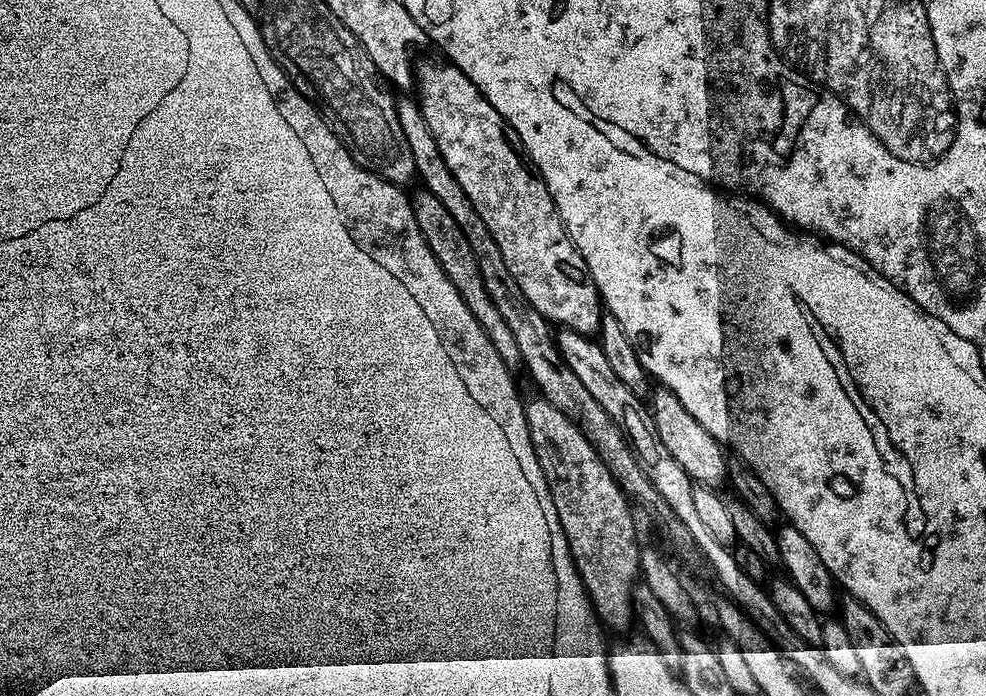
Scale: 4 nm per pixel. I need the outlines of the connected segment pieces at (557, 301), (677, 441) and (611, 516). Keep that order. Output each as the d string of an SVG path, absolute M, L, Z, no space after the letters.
M445 156L443 161L478 211L482 222L485 222L502 253L502 258L505 259L506 266L509 267L510 274L514 277L514 282L521 287L522 294L530 299L530 304L547 318L549 323L558 326L563 320L572 320L572 316L580 320L584 312L592 312L592 324L571 324L568 329L587 337L597 335L604 315L600 294L588 272L585 260L565 230L553 196L539 173L532 171L525 159L517 156Z
M656 386L651 389L650 411L662 445L666 446L671 457L680 464L689 478L695 483L719 489L720 483L723 485L727 481L729 459L710 430L706 430L706 426L702 426L702 422L698 422L698 418L694 418L694 414L690 414L690 410L686 410L686 406L682 406L682 402L678 402L678 398L674 398L668 388Z
M529 399L524 405L526 426L530 430L530 442L534 446L538 466L546 478L548 493L568 543L568 553L576 565L576 573L588 586L608 579L620 584L620 604L624 609L617 614L616 624L620 628L633 627L632 607L640 580L642 547L641 541L636 541L633 505L577 424L549 400L535 399Z

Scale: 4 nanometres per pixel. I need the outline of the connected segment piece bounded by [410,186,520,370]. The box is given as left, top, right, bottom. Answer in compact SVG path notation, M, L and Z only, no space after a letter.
M420 186L417 189L416 193L414 191L411 193L410 199L414 218L418 222L418 230L422 230L422 238L426 238L426 246L430 246L434 258L438 258L438 266L442 266L446 278L454 282L454 290L462 294L466 310L474 314L478 326L482 326L486 338L490 338L490 346L498 350L498 358L502 358L508 369L515 369L520 364L518 341L510 331L510 326L506 326L502 314L498 314L494 302L490 302L490 294L486 294L486 286L482 284L482 274L478 274L478 260L474 258L474 250L470 250L470 242L466 242L462 230L458 230L458 222L454 222L450 210L446 210L446 206L442 206L442 202L438 202L438 198L434 198L434 194L430 194L428 188Z

